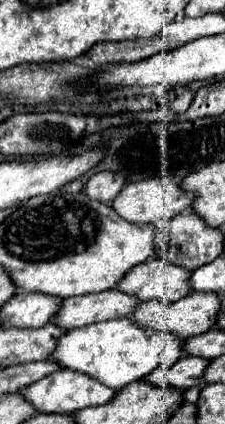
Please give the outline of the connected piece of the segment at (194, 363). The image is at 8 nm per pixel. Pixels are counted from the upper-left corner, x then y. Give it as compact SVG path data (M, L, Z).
M185 355L173 367L157 367L153 375L147 375L145 383L151 383L153 387L175 387L181 391L193 385L201 387L201 375L207 363L207 359Z

